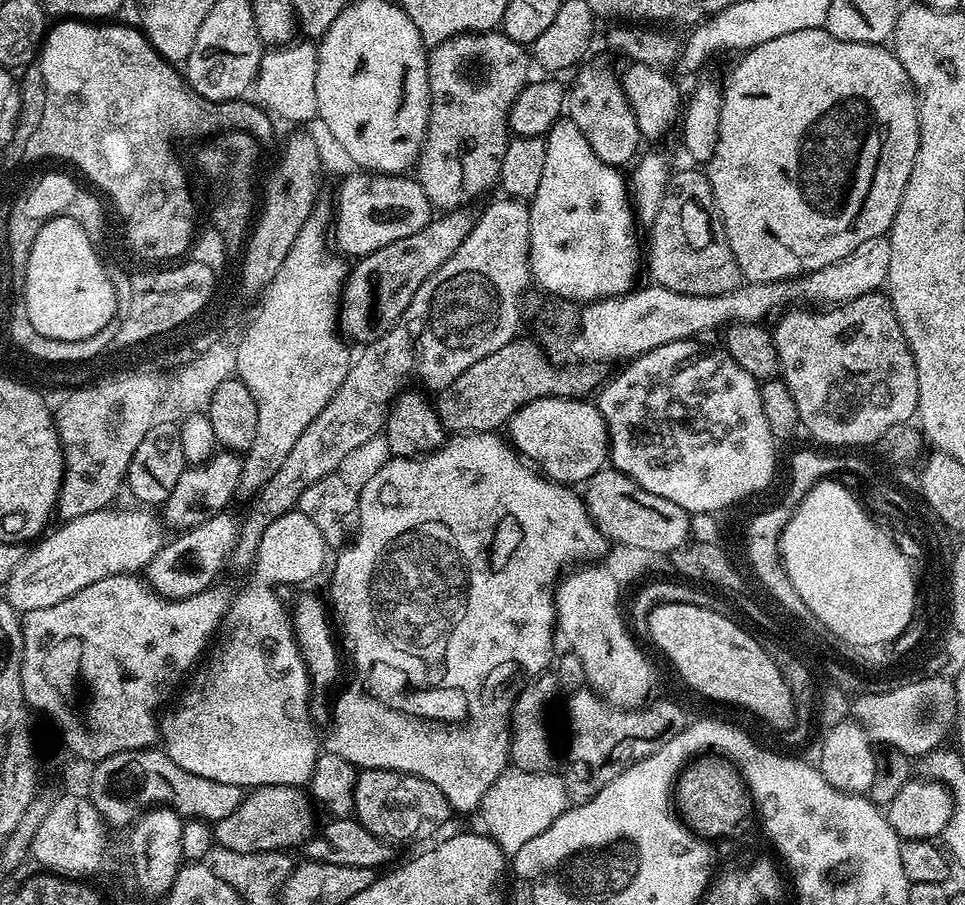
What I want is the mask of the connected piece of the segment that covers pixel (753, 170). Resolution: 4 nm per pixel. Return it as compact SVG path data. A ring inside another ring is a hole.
M811 28L794 30L794 34L782 34L782 38L770 38L770 42L762 42L748 49L739 59L728 76L728 85L725 83L722 88L724 101L718 126L718 146L714 146L714 154L707 162L706 175L741 277L754 284L790 280L803 276L805 272L822 270L859 250L862 242L885 235L900 209L910 170L914 170L914 158L918 154L920 141L916 94L912 90L912 80L902 62L898 62L895 51L884 44L846 42L834 38L824 28Z

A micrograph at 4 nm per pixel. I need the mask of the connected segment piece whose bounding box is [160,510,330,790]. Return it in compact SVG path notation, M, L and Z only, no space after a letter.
M293 510L270 522L256 551L256 577L241 592L235 593L218 632L220 645L211 649L208 665L191 677L192 685L190 680L183 689L180 705L173 712L165 711L160 720L163 751L178 762L182 770L190 770L190 774L198 774L198 778L230 782L245 790L261 788L263 784L304 786L316 774L315 764L322 757L322 744L316 741L316 728L308 713L308 691L313 691L314 685L308 678L308 667L296 644L289 609L284 609L272 587L312 580L323 570L324 563L326 568L329 560L330 546L308 513Z

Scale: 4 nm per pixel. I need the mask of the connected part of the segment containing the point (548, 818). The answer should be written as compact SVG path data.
M512 766L493 782L490 790L486 790L479 804L478 816L484 819L483 831L503 850L505 857L511 858L518 854L518 850L522 850L522 846L526 846L526 842L530 842L530 838L538 838L538 834L542 834L542 830L546 830L546 826L550 826L550 822L554 822L554 818L558 818L569 807L568 788L559 775L527 772L519 766Z

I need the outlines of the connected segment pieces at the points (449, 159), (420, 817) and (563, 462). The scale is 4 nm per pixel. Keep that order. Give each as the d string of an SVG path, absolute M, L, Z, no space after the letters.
M503 31L462 32L446 42L435 45L428 52L428 85L430 86L430 114L428 133L424 135L424 146L420 159L414 165L415 179L419 180L426 198L430 198L433 209L444 214L469 207L475 196L480 196L491 184L500 179L502 154L510 139L508 111L518 94L529 83L528 64L530 56L525 45L514 42Z
M365 768L357 775L353 788L353 806L355 819L366 826L370 834L389 842L420 840L454 816L446 795L426 778L382 769Z
M547 396L538 398L518 409L508 419L506 436L513 448L529 465L535 466L548 479L565 486L583 485L599 468L609 463L608 427L595 403L588 398L571 396Z

